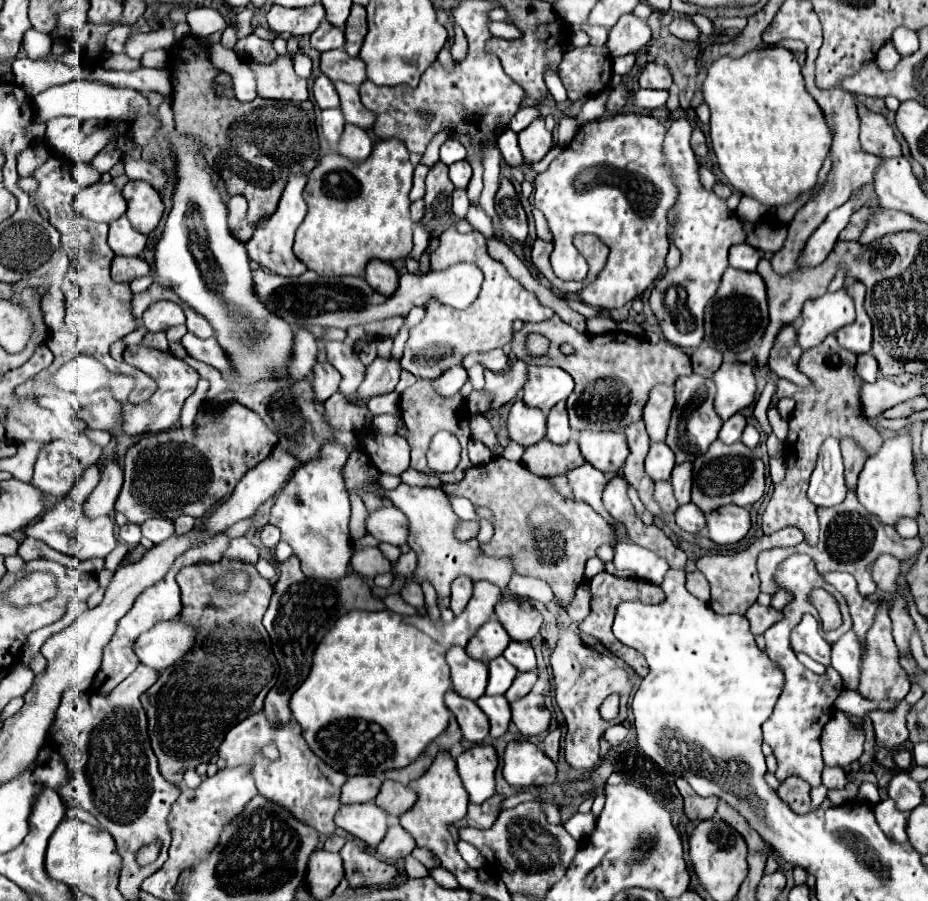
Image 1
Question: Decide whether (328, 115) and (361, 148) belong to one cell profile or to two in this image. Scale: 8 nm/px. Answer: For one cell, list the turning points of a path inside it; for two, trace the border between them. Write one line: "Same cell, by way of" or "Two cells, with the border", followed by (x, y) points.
Two cells, with the border (333, 149), (334, 147), (336, 147), (337, 142), (341, 139), (341, 134), (344, 132), (344, 127), (346, 126), (346, 123)

